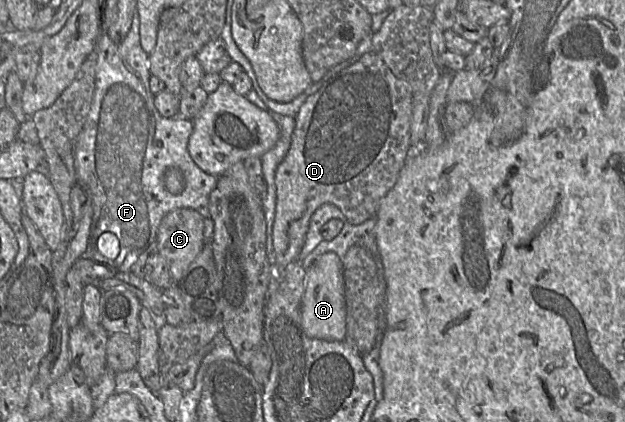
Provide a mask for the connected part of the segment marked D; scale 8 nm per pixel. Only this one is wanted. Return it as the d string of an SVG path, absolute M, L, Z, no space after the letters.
M372 51L372 52L364 53L361 56L354 56L354 58L352 58L351 60L347 60L347 61L342 62L341 64L333 67L320 81L319 88L313 94L308 96L308 98L302 104L297 115L294 117L295 127L294 127L294 131L291 136L289 150L288 150L286 156L284 157L284 159L282 160L282 162L278 165L276 172L275 172L276 208L275 208L275 218L274 218L274 223L273 223L273 228L272 228L272 241L273 241L273 247L274 247L274 264L272 265L272 263L270 262L269 259L268 259L268 262L274 268L275 274L279 274L279 278L281 280L282 280L282 270L284 270L285 267L288 264L290 264L291 262L295 262L298 260L299 254L300 254L302 247L304 245L304 242L305 242L305 237L306 237L306 233L308 230L311 216L318 207L320 207L321 205L323 205L325 203L331 203L331 204L335 205L343 213L343 215L346 219L346 222L351 223L353 225L358 225L360 223L364 223L365 221L376 216L376 213L379 208L379 204L380 204L381 200L394 187L394 185L398 181L400 172L405 165L407 157L409 157L409 149L411 148L411 145L410 145L410 124L411 124L411 116L412 116L412 97L413 97L413 92L412 92L410 86L406 82L396 78L395 75L391 72L391 70L383 62L383 60L378 55L376 55L375 52Z

